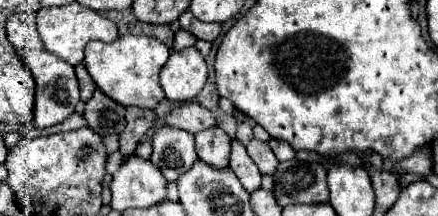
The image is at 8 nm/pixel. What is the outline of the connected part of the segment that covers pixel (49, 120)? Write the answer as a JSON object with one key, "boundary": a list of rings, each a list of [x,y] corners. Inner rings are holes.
{"boundary":[[[17,51],[17,53],[31,67],[31,71],[35,75],[35,83],[37,83],[35,109],[33,109],[35,111],[35,117],[33,117],[35,127],[45,129],[45,127],[53,127],[57,123],[63,123],[75,111],[75,105],[81,99],[75,69],[49,51]]]}

